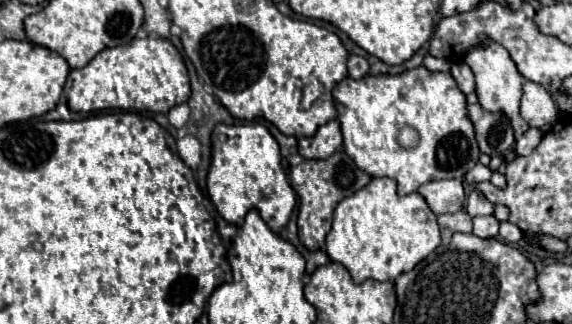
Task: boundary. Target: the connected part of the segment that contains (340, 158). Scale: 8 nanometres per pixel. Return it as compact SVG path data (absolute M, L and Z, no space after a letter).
M340 149L330 159L324 161L302 161L290 171L290 185L300 197L298 209L298 237L306 245L306 249L316 251L324 247L324 237L332 225L334 207L348 195L356 193L370 181L370 175L360 171L354 161Z

